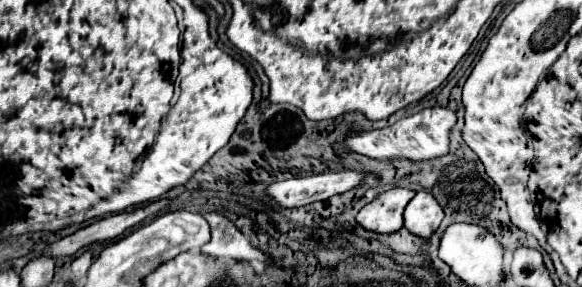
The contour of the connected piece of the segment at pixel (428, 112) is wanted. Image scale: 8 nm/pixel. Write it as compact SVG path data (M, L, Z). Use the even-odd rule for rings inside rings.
M429 107L411 117L401 119L395 125L385 127L385 129L375 129L369 133L353 131L345 139L345 143L335 145L335 151L339 153L343 147L347 147L347 149L353 149L361 155L375 157L375 159L387 159L387 157L409 157L413 161L433 159L433 157L441 157L449 151L449 133L455 123L457 123L457 117L453 111L449 111L445 107Z

